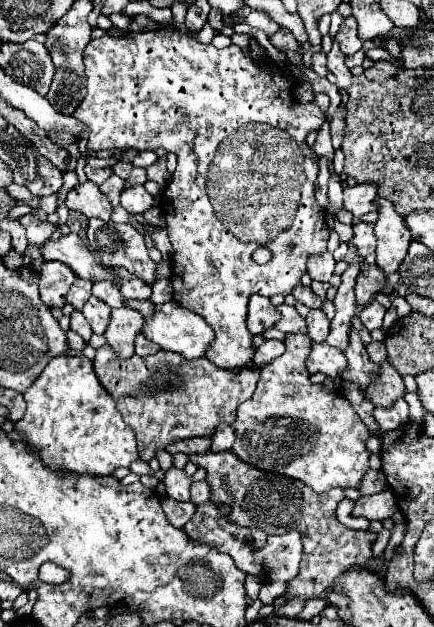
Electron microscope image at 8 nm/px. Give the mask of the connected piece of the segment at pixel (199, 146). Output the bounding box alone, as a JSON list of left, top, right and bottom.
[75,32,329,368]

